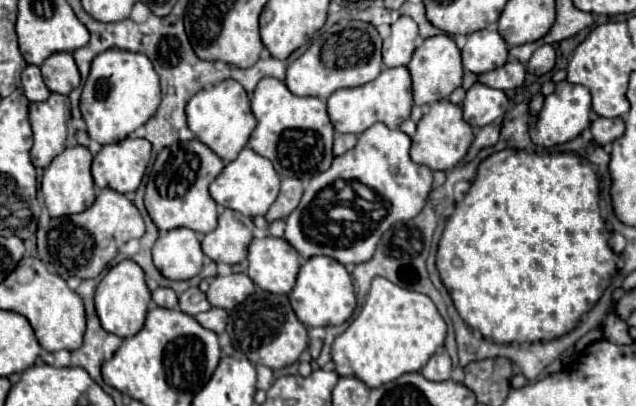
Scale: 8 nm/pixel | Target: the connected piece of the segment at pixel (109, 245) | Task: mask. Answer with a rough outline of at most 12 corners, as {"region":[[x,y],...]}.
{"region":[[104,188],[88,210],[38,228],[38,258],[96,278],[142,238],[138,208]]}

